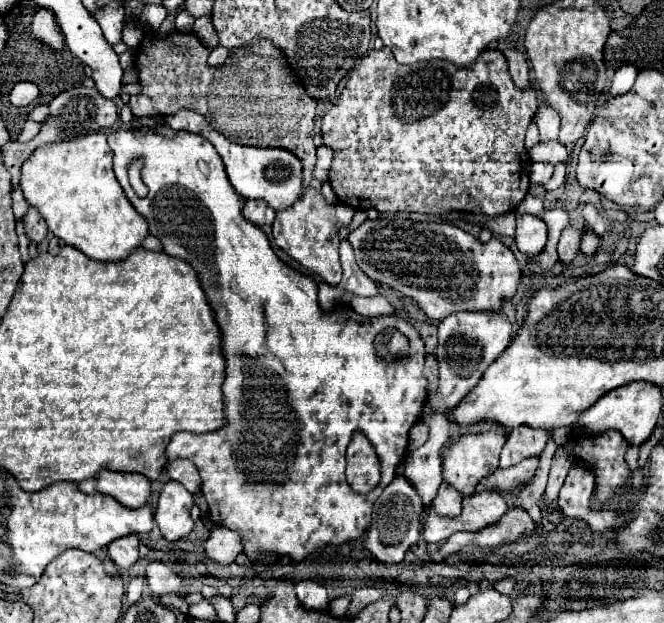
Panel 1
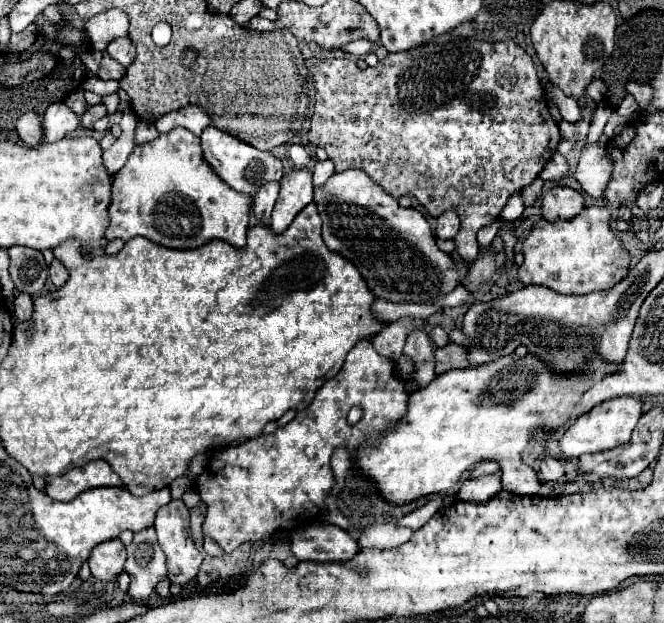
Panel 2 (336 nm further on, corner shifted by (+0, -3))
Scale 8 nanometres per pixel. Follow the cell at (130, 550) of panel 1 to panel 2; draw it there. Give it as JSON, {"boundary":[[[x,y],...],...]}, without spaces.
{"boundary":[[[120,539],[100,543],[88,557],[90,571],[100,581],[114,581],[126,563],[126,547]]]}

